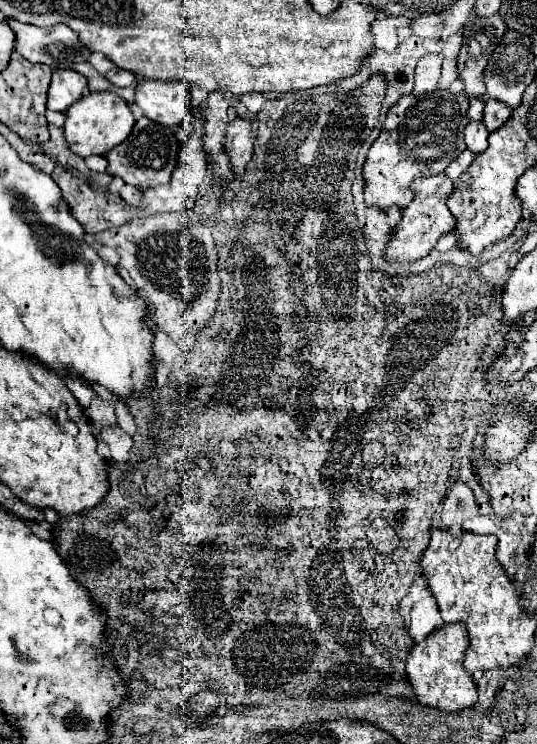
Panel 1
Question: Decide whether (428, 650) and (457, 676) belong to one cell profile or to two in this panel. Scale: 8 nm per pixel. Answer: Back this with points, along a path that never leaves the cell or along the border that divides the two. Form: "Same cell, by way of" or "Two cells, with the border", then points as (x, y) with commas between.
Same cell, by way of (441, 661)

